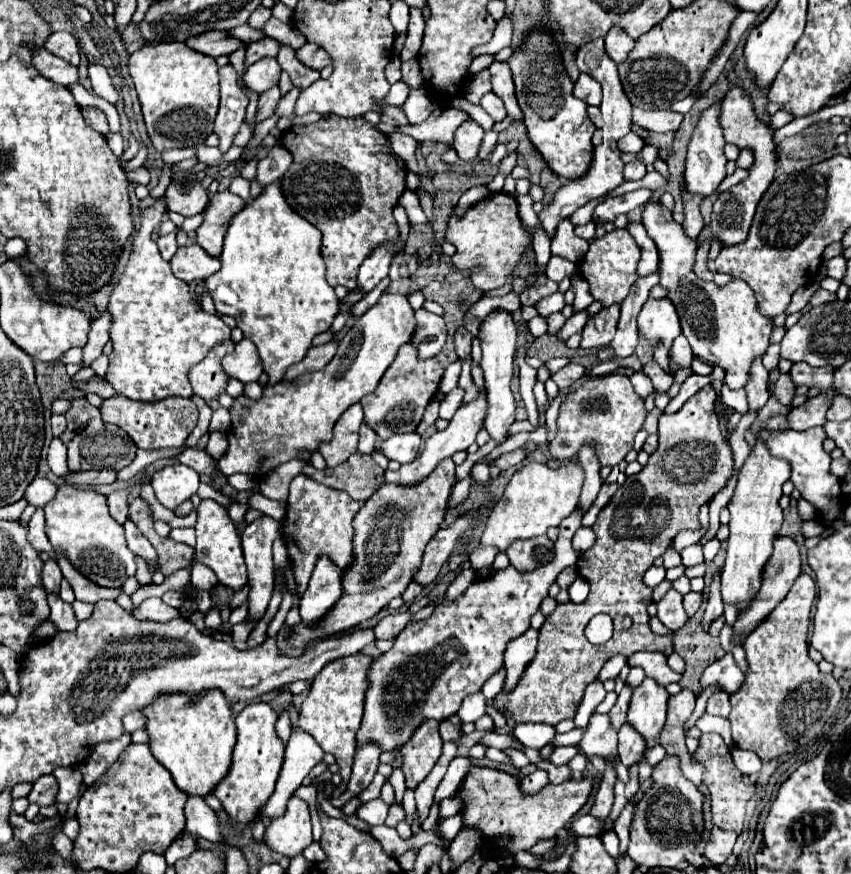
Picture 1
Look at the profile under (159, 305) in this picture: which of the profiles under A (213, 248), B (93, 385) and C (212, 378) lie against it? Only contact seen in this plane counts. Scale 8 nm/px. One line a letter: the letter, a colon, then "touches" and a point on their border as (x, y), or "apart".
A: apart
B: touches (110, 384)
C: touches (200, 361)

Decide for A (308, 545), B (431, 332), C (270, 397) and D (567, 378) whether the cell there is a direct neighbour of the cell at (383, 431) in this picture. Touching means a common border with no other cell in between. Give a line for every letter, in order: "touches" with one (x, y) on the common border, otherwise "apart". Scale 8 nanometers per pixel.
A: apart
B: touches (417, 352)
C: touches (384, 372)
D: apart

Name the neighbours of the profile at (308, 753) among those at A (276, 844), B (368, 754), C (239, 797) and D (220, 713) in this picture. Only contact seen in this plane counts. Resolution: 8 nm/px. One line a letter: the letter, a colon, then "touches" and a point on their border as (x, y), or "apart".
A: touches (284, 809)
B: apart
C: touches (271, 794)
D: apart

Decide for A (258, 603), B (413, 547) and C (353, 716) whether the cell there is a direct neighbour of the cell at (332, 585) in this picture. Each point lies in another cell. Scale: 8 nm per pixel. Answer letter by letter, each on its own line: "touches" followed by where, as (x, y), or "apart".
A: apart
B: touches (324, 617)
C: apart

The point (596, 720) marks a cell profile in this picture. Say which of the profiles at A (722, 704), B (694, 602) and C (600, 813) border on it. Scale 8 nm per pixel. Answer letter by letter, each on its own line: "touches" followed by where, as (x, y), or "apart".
A: apart
B: apart
C: touches (612, 764)

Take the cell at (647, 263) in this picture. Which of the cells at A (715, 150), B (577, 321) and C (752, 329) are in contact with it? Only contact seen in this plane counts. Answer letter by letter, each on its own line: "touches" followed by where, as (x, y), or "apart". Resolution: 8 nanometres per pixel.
A: apart
B: apart
C: touches (654, 244)

